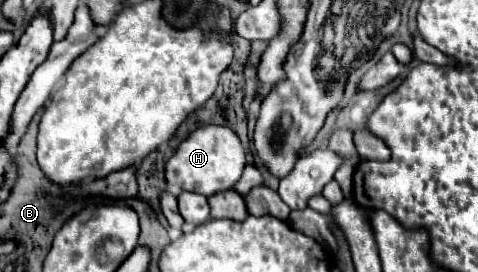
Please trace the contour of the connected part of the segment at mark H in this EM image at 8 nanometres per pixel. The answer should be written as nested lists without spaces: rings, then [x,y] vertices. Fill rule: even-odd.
[[[204,125],[196,131],[190,133],[188,139],[184,139],[176,153],[166,161],[164,169],[166,169],[166,183],[167,191],[174,196],[178,196],[182,191],[194,191],[194,193],[200,193],[200,195],[214,195],[218,191],[226,191],[226,189],[232,189],[232,185],[240,179],[242,175],[242,169],[246,165],[246,153],[242,149],[242,143],[240,139],[236,137],[236,133],[230,129],[230,127],[222,127],[222,125]]]

